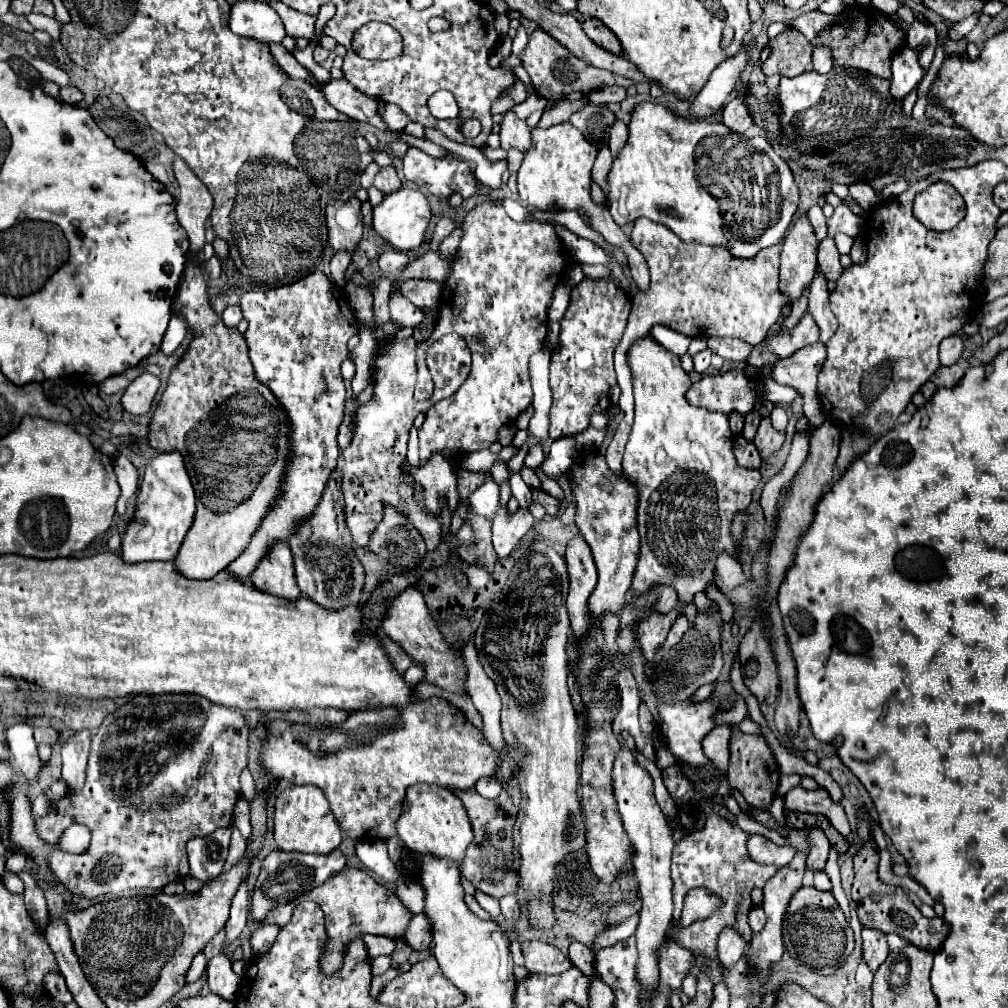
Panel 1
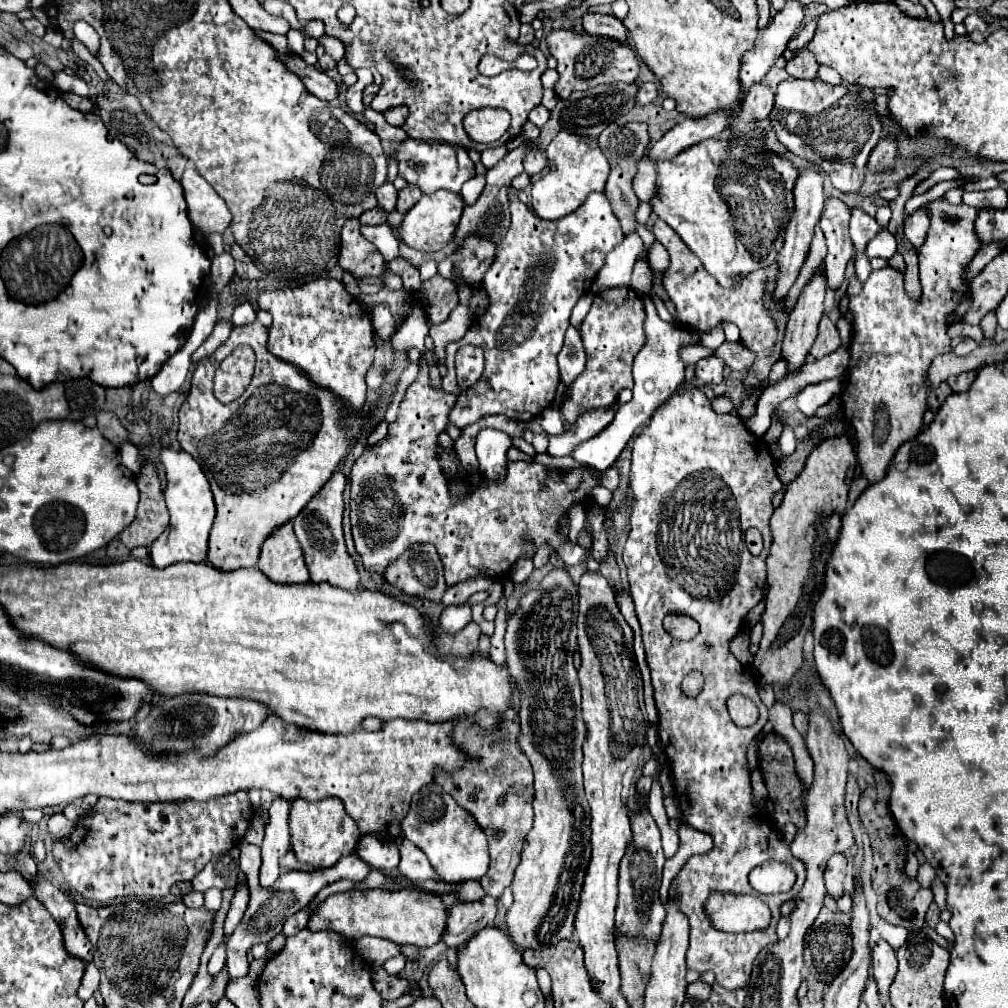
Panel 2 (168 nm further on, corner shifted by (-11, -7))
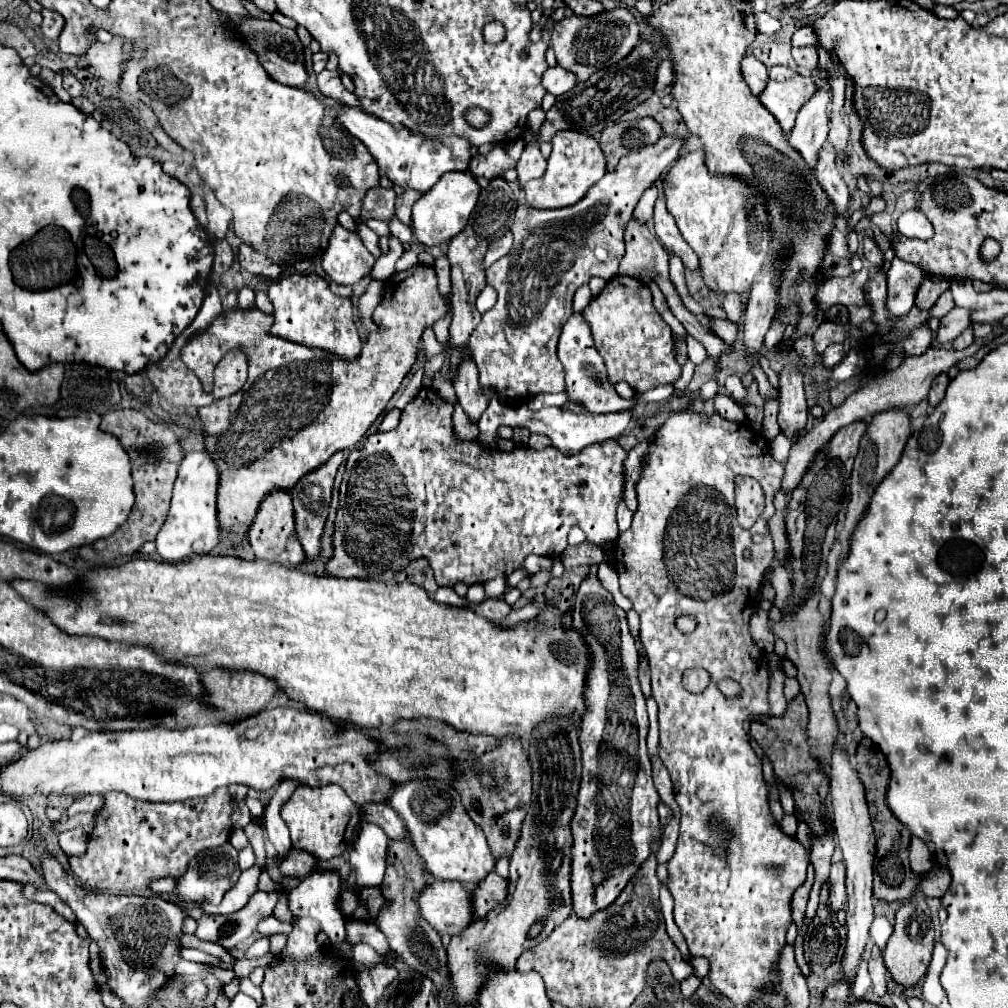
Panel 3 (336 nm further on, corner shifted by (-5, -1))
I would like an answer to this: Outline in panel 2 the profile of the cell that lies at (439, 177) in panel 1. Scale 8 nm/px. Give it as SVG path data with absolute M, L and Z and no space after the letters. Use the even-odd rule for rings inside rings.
M405 139L395 145L391 157L399 165L399 175L409 185L417 185L423 193L435 193L439 189L461 191L461 185L475 177L475 163L469 159L469 153L461 145L451 145L443 141L419 141L419 139Z

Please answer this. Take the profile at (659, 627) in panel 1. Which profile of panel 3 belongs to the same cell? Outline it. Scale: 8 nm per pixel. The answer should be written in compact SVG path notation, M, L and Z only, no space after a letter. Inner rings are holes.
M687 405L683 411L671 413L667 417L667 421L663 425L657 427L657 431L653 433L653 439L649 443L647 453L641 459L641 475L639 481L635 483L635 491L637 491L637 511L633 515L633 523L627 531L623 531L617 541L615 541L615 569L621 573L619 575L619 583L621 583L621 593L633 603L633 609L639 613L641 619L641 629L639 629L639 637L643 641L643 647L647 651L647 659L649 659L649 671L651 671L651 687L653 687L653 697L659 705L659 757L663 761L663 765L667 767L671 781L673 781L673 791L675 791L675 801L679 805L681 811L681 827L679 827L679 839L677 839L677 847L673 857L667 863L669 869L669 879L667 879L667 889L671 891L673 899L675 899L675 923L679 927L679 931L683 933L687 945L689 945L689 953L693 957L705 957L711 965L709 971L709 979L711 983L725 993L735 1005L747 1005L749 999L753 995L759 993L759 989L771 981L775 981L775 971L773 971L773 963L781 951L781 947L785 945L785 931L787 925L791 923L791 895L793 891L805 881L807 877L807 867L809 867L809 859L807 859L807 849L795 841L789 835L783 835L783 831L779 829L779 825L775 823L771 811L769 811L769 803L767 803L767 783L763 781L763 773L761 773L761 761L757 759L751 741L749 741L749 733L747 733L747 723L753 721L757 715L767 715L769 713L769 701L767 701L767 687L769 687L769 667L767 667L767 657L765 653L761 653L761 649L755 647L751 635L749 635L749 619L755 611L757 601L761 599L761 581L775 557L775 549L773 549L773 541L767 529L767 519L775 513L773 507L773 495L775 491L781 487L781 479L785 475L785 467L783 463L777 463L771 453L769 453L769 445L765 441L765 437L759 437L751 427L741 425L741 423L733 423L723 419L719 413L715 415L705 415L695 411L693 405ZM743 475L743 477L753 477L755 481L761 483L763 493L765 493L765 511L761 513L761 517L757 519L757 523L751 529L743 529L737 523L737 511L735 511L735 477ZM753 533L761 533L763 541L759 545L751 543L751 535ZM745 549L751 549L751 557L745 557ZM679 615L693 615L697 619L697 629L689 635L685 633L677 633L675 629L675 619ZM691 667L701 667L705 671L709 671L709 685L705 691L701 693L689 693L687 689L683 689L681 685L681 675L685 669ZM721 679L733 679L737 683L741 683L743 693L737 699L725 699L721 695L721 691L717 689L717 683ZM771 865L779 865L781 869L775 871L771 869Z

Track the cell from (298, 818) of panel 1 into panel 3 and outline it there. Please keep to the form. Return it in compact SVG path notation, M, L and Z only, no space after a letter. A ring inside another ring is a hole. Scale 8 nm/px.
M299 785L289 801L281 809L281 817L291 831L291 841L295 849L307 851L313 857L327 861L339 855L347 847L345 833L349 827L357 827L361 813L353 805L353 801L345 795L345 791L337 785L323 785L323 787L305 787Z

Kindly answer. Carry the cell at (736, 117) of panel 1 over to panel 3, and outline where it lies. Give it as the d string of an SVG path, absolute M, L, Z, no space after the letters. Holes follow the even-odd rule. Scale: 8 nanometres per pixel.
M747 55L741 63L741 69L743 69L743 77L745 77L751 93L755 97L759 97L767 85L767 67L761 61L757 61L753 55Z

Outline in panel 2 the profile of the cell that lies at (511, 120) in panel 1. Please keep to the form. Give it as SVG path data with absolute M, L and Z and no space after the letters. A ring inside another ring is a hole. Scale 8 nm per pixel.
M529 151L525 159L525 173L527 175L537 175L541 169L547 165L547 157L541 151Z

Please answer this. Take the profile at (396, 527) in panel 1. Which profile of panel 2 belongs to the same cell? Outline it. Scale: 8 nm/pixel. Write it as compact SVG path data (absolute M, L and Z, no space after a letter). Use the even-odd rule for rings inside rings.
M415 545L387 567L385 579L389 585L411 597L441 601L447 585L443 565L433 545Z

